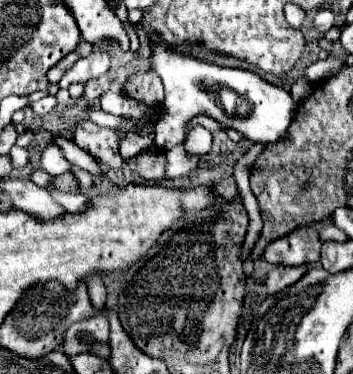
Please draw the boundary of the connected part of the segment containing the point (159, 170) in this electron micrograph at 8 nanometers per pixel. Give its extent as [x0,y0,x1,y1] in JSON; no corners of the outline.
[127,144,167,182]

